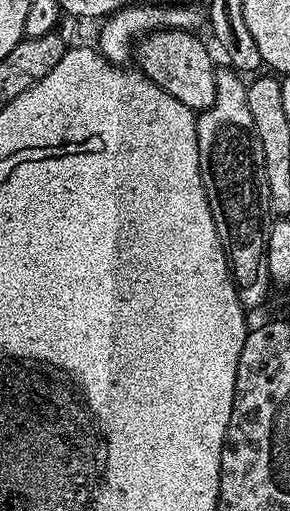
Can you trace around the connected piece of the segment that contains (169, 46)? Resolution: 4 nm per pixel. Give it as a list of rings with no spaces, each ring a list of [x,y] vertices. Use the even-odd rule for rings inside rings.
[[[158,29],[140,38],[134,61],[139,72],[162,87],[162,91],[174,95],[178,103],[193,111],[203,111],[211,107],[216,98],[217,66],[212,65],[207,47],[196,37],[199,36],[195,32],[186,29]]]

